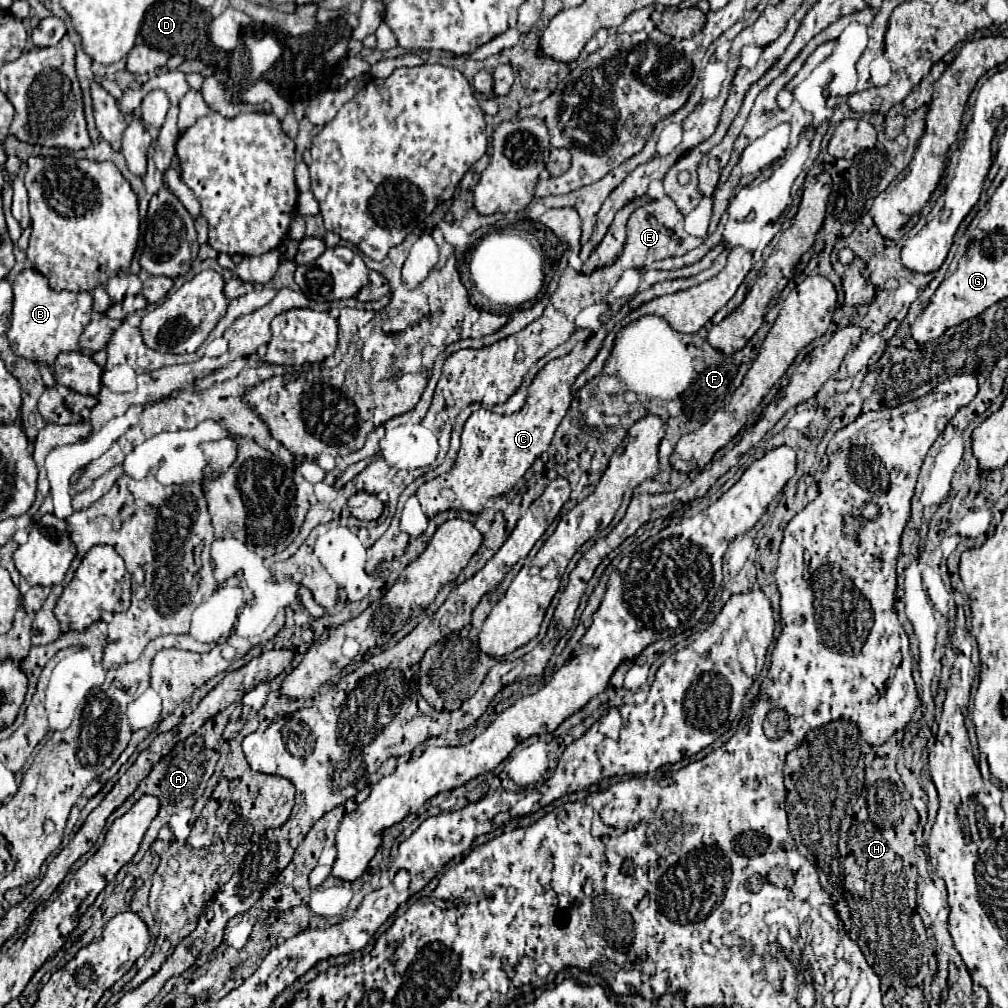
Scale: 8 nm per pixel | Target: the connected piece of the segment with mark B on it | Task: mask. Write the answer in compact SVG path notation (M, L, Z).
M26 267L12 283L12 291L14 291L14 307L12 307L12 315L10 315L10 329L8 329L8 341L10 347L16 355L26 357L30 361L42 363L46 361L48 365L54 363L54 359L58 357L58 353L62 351L78 351L78 339L82 335L82 331L86 329L86 325L92 319L92 295L90 293L72 293L72 291L54 291L50 289L46 277L42 277L38 271L34 271L32 267Z

